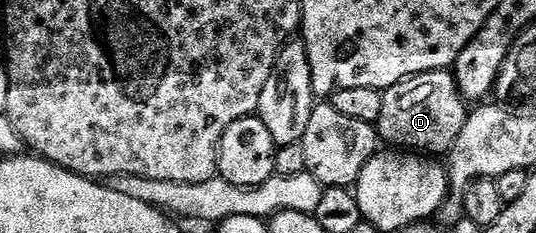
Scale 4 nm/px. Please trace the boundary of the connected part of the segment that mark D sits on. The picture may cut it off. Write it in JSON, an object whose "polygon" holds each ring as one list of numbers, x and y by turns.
{"polygon":[[436,70,434,73,422,73,412,80,413,86,416,86,404,93,395,89,385,91,382,102,382,116,376,123,377,135,384,143,388,142,389,147,415,152,426,156,438,156,434,154,447,155,456,142,458,136,465,127,465,120,468,115,468,106,466,100,461,96,457,88,455,75,451,71]]}

